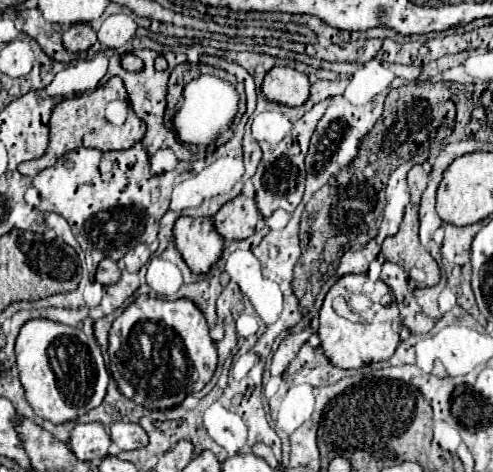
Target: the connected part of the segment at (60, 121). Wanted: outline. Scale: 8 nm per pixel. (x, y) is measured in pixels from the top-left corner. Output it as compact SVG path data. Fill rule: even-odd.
M112 77L108 83L100 85L96 91L92 91L90 95L80 95L80 97L72 97L72 99L64 99L54 107L54 113L50 117L50 145L46 149L46 153L40 159L34 161L26 161L18 167L18 171L22 175L36 175L42 169L54 165L62 155L70 153L76 147L94 147L98 151L114 151L114 149L130 149L134 143L138 143L144 133L146 133L146 125L142 123L140 117L136 117L134 111L128 111L128 119L124 125L116 127L112 123L106 121L104 117L104 109L112 99L126 99L126 87L122 83L120 77Z

